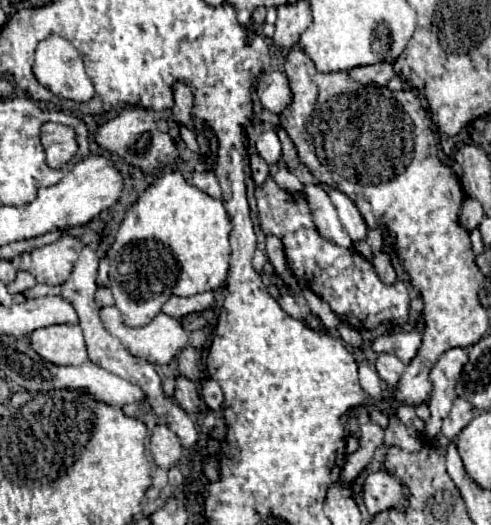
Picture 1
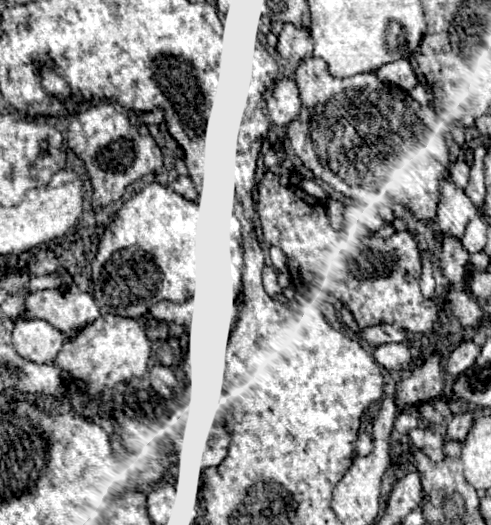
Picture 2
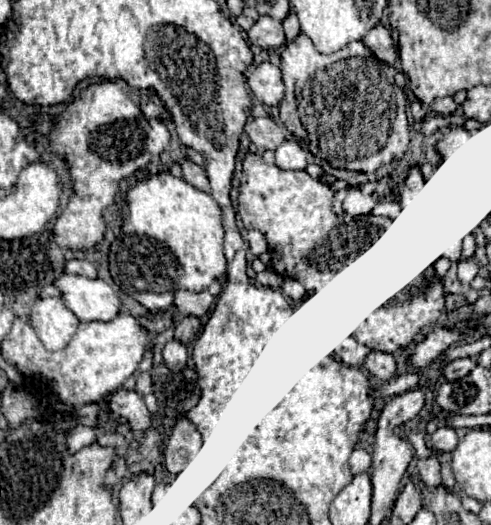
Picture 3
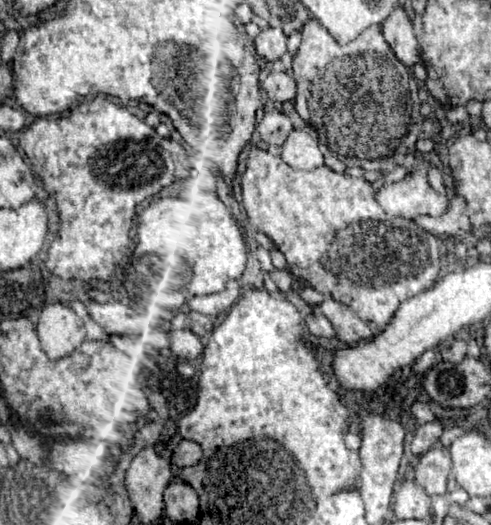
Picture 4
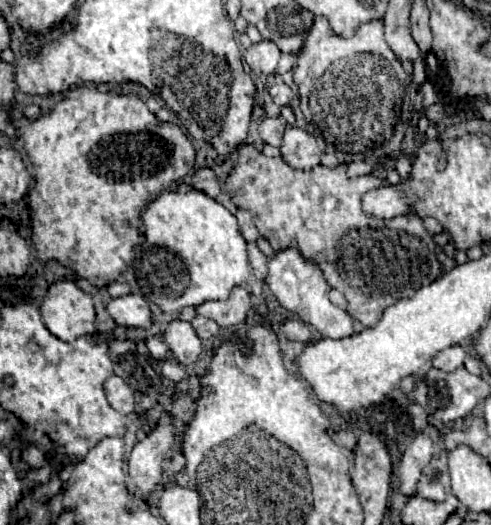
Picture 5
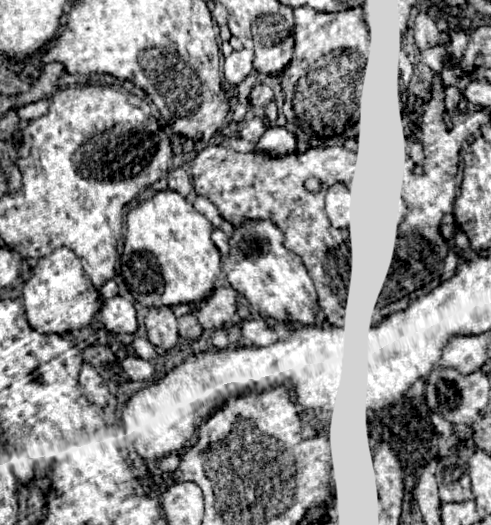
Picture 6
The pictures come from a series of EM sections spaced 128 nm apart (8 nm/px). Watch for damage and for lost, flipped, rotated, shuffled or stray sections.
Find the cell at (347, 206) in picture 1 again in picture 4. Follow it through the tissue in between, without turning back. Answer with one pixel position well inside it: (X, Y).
(404, 199)

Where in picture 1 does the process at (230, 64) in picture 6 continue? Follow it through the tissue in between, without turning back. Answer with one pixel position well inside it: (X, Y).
(293, 20)

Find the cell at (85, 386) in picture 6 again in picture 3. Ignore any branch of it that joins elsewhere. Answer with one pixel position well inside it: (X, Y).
(129, 404)

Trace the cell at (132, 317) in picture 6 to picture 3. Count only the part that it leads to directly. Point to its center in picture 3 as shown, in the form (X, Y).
(91, 300)

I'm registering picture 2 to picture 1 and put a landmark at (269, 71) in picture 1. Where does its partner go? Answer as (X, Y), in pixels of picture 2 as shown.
(278, 79)

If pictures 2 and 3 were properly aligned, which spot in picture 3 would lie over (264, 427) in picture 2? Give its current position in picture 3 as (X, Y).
(261, 444)

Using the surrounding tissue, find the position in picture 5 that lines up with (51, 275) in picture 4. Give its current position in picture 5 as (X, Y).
(53, 268)

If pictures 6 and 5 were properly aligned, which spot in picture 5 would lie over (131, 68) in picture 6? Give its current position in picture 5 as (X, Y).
(147, 65)

